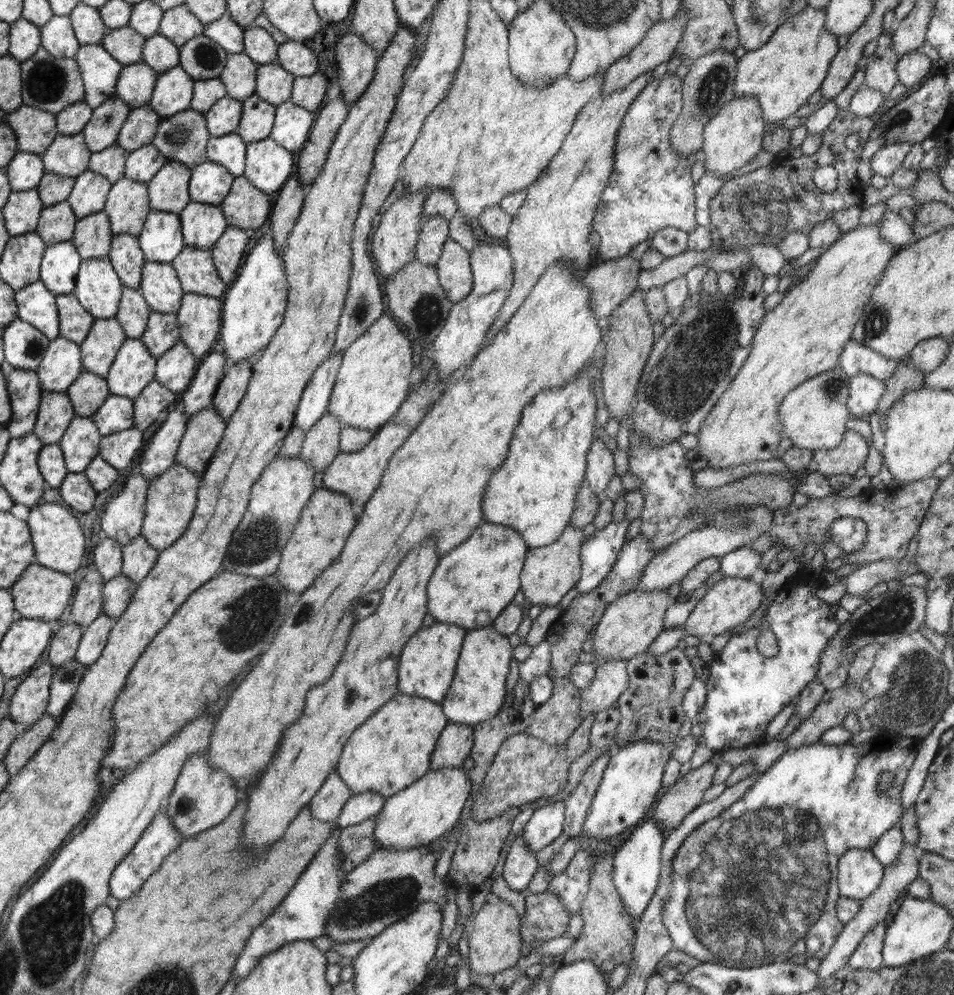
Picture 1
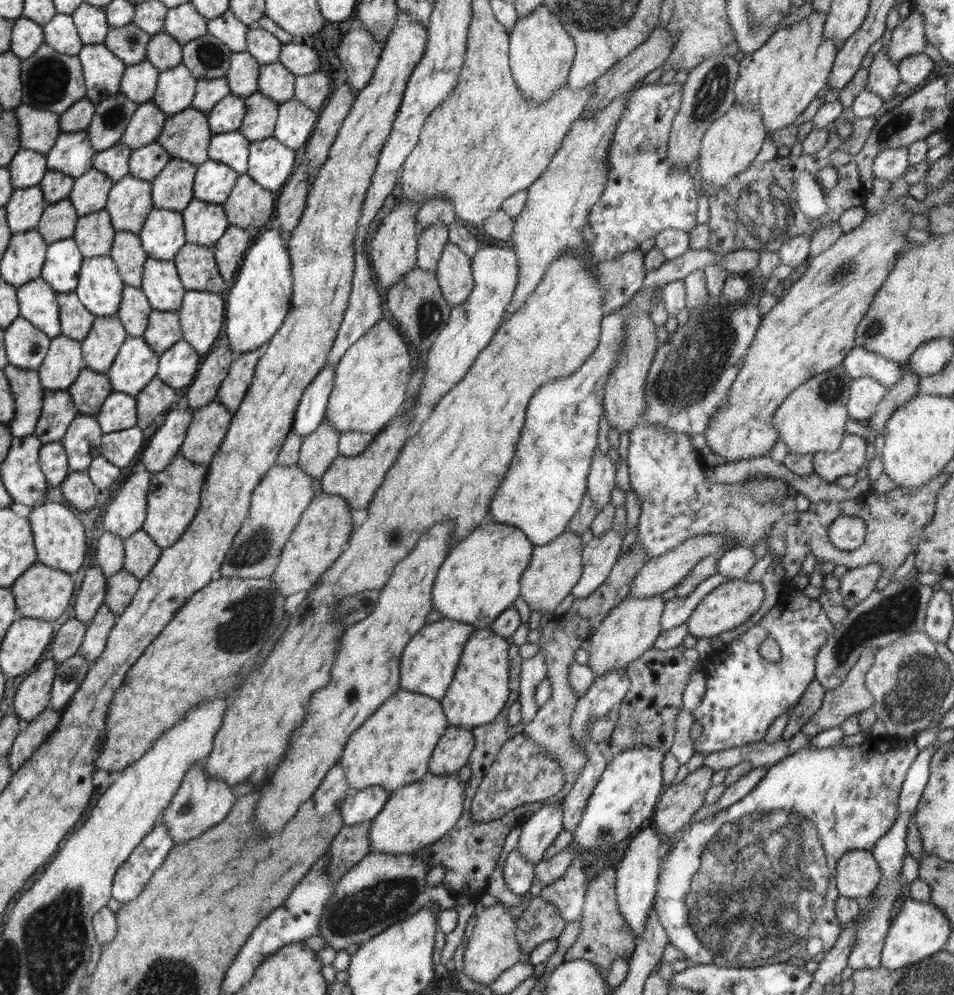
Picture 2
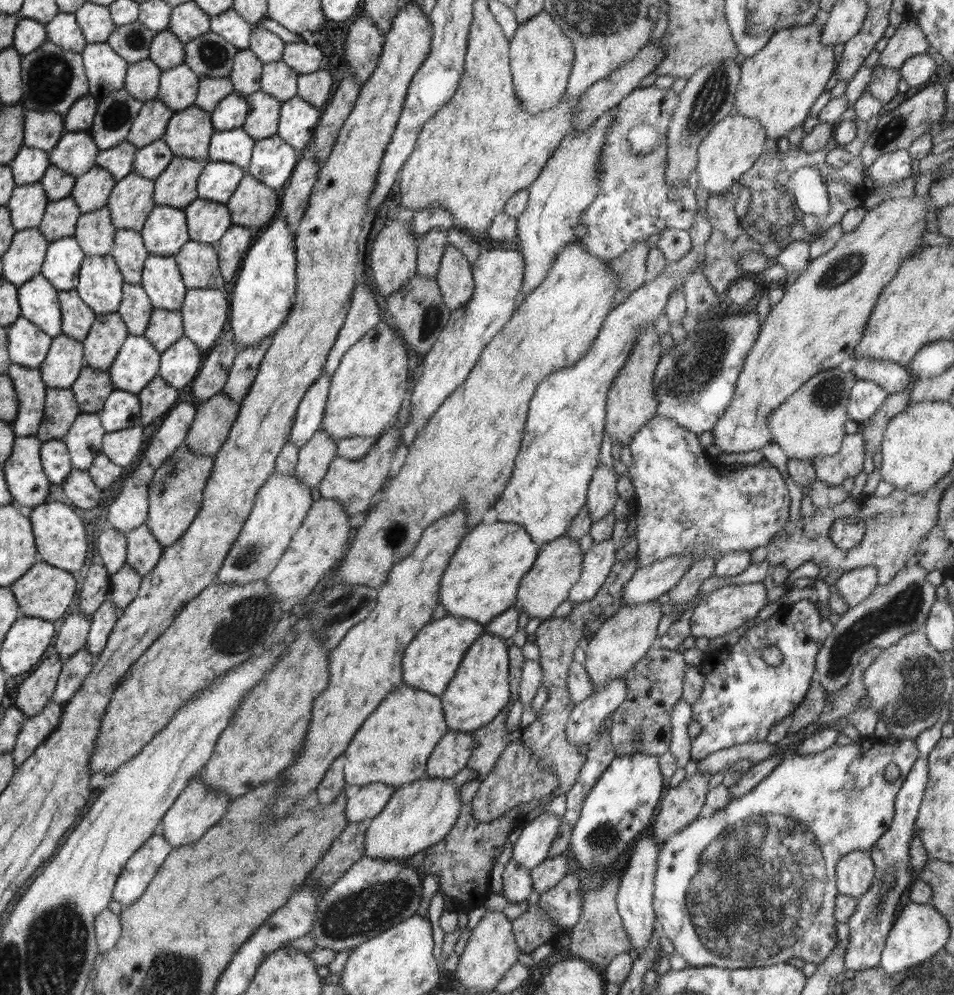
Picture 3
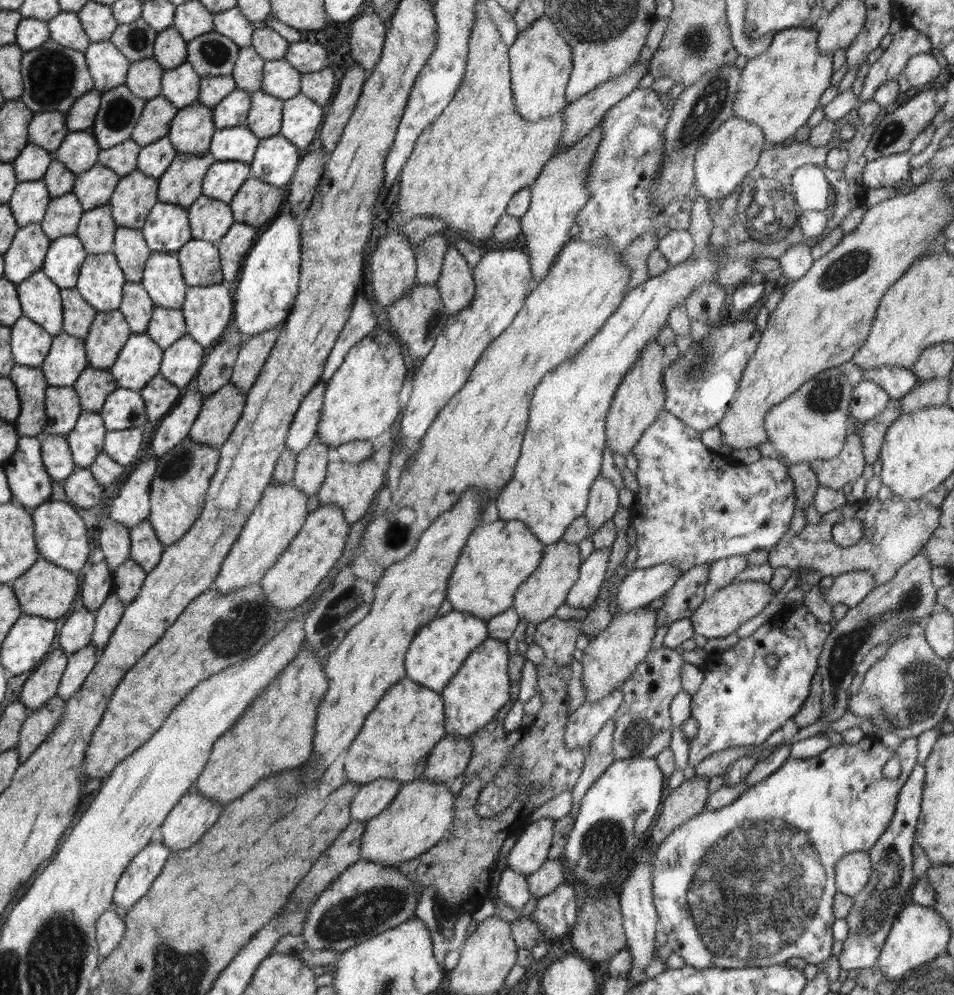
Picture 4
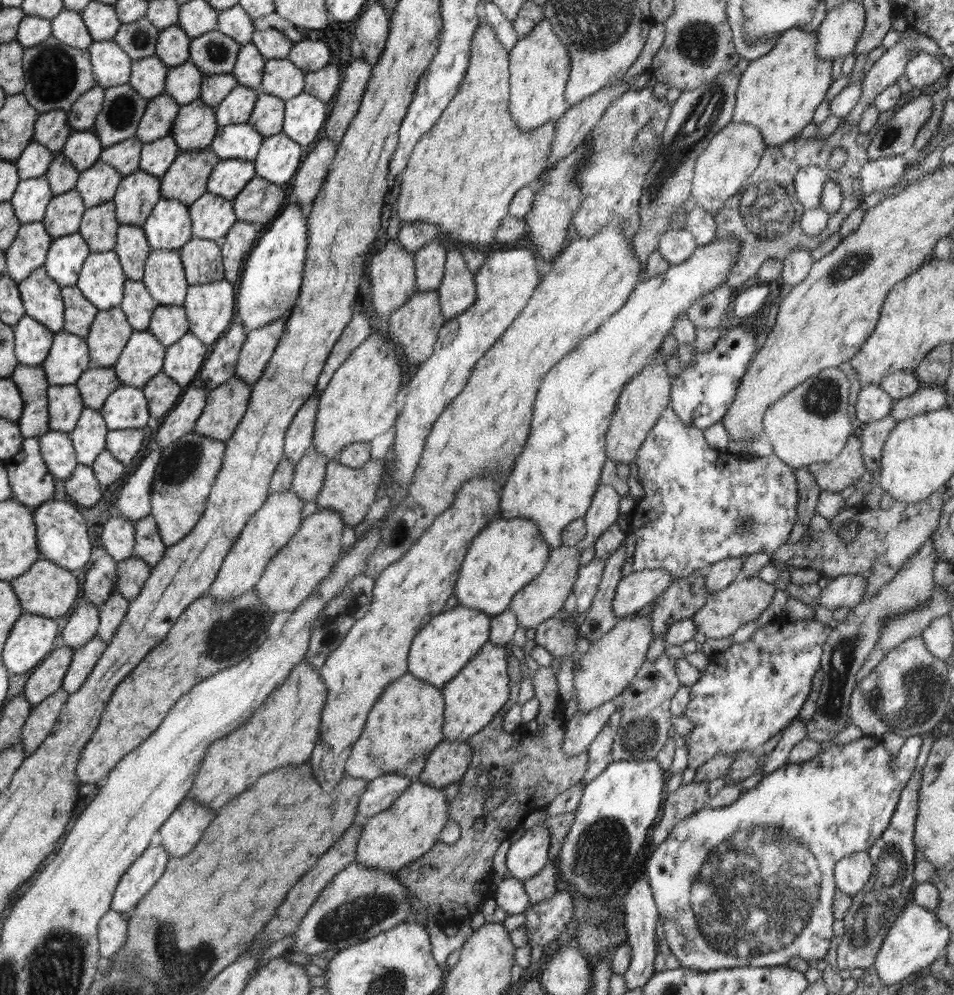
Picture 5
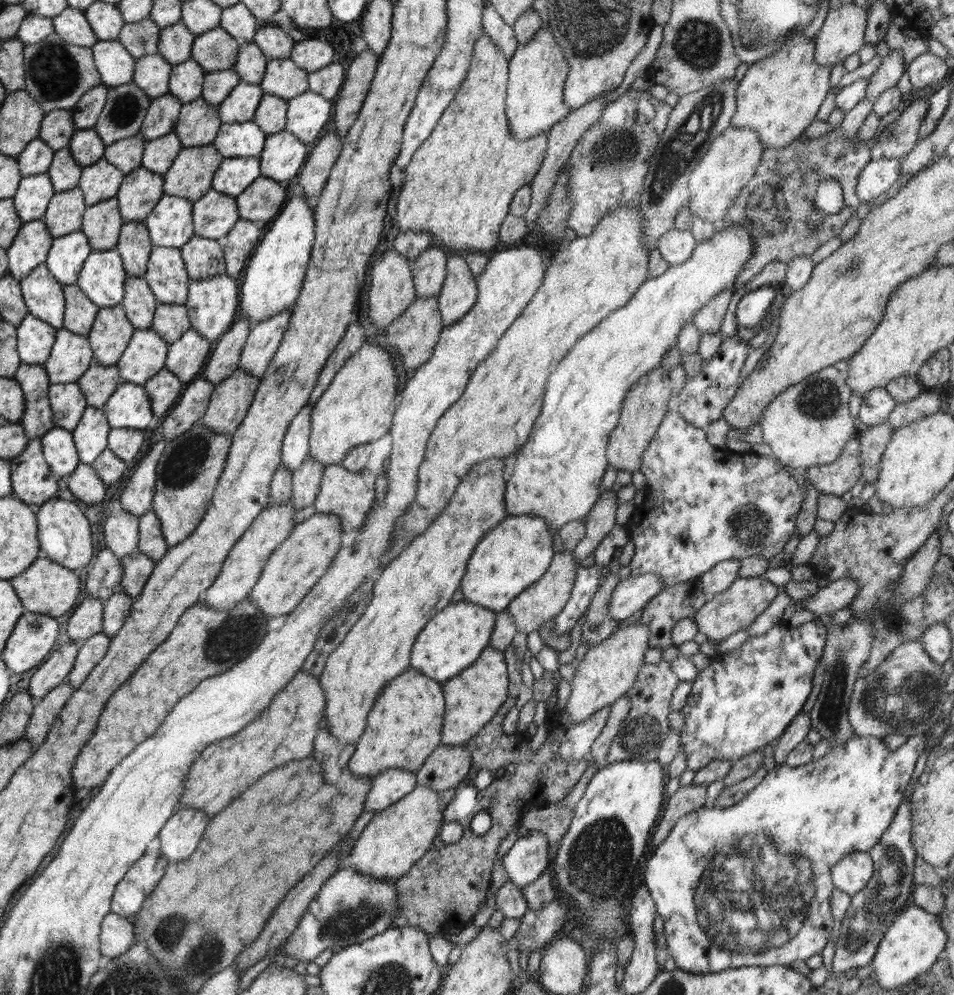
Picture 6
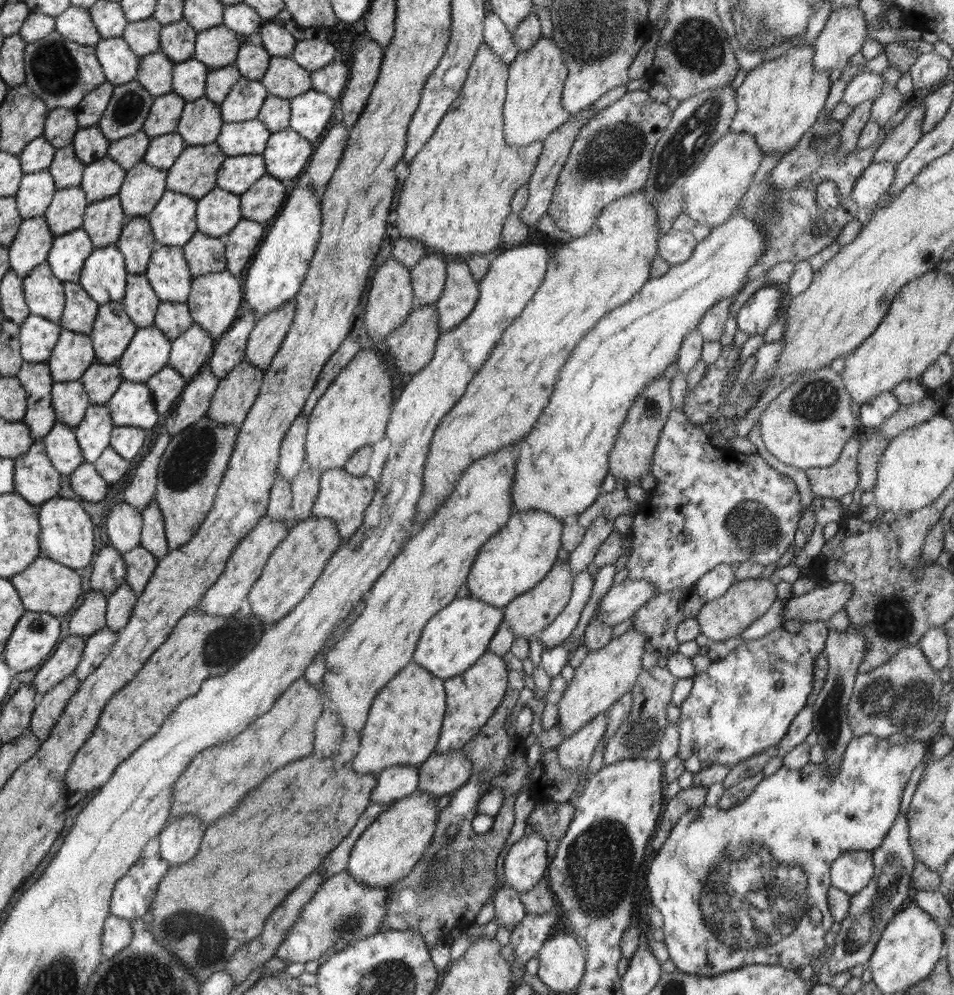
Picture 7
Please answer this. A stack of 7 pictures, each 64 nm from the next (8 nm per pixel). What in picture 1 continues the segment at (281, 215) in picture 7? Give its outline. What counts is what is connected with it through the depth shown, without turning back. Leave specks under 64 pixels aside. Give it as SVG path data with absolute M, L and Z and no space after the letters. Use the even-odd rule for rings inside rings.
M263 235L252 242L244 265L235 277L236 282L228 285L222 305L222 326L218 349L226 353L226 369L234 363L260 354L280 328L288 306L288 278L284 271L282 252L276 249L274 237Z

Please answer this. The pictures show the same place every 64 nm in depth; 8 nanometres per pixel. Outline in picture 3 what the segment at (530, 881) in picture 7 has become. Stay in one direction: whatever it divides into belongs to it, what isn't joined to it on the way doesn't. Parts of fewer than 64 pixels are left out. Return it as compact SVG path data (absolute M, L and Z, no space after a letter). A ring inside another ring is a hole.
M546 810L532 821L527 821L522 828L511 858L518 866L532 870L546 859L550 846L558 834L562 818Z

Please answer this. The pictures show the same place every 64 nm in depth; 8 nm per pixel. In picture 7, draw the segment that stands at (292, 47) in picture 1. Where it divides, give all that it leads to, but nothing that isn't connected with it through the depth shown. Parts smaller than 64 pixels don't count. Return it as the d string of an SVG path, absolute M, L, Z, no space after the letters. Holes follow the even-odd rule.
M300 40L297 42L291 57L301 68L313 74L320 68L332 63L335 54L336 48L331 42Z

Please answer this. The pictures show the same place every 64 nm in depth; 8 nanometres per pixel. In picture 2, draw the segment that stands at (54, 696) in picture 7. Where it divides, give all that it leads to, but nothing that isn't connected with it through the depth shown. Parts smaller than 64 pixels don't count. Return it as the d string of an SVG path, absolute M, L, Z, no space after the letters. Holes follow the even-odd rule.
M47 706L34 720L28 723L26 730L20 731L7 754L12 772L24 765L32 753L56 730L61 713Z

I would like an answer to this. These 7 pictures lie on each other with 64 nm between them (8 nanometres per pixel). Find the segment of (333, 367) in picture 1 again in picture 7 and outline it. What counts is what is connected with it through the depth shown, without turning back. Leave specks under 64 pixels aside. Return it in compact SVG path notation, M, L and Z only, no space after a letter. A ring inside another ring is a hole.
M300 414L290 425L280 447L277 474L290 484L301 468L306 466L307 430L307 417Z

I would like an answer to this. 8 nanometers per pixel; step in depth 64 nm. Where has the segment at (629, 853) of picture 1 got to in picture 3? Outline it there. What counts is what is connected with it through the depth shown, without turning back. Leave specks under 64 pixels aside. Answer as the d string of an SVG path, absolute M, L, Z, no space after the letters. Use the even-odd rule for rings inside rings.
M641 835L635 842L628 868L620 875L619 889L616 900L618 912L622 919L624 930L633 946L633 955L642 954L650 946L650 938L654 928L658 927L656 913L653 907L654 879L656 876L656 859L658 859L660 843L655 837Z

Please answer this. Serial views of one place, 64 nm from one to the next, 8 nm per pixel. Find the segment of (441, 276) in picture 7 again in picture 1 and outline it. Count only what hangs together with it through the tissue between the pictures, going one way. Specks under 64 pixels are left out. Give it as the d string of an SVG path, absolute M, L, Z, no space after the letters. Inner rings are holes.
M432 216L422 221L416 259L426 266L435 266L440 258L443 244L449 238L449 221L440 216Z

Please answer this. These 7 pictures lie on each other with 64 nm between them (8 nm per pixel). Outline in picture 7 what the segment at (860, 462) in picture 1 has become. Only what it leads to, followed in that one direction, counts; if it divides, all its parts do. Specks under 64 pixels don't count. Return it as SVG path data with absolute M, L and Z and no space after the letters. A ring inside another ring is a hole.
M851 438L832 466L805 470L815 497L839 499L853 493L858 485L858 455L861 440Z

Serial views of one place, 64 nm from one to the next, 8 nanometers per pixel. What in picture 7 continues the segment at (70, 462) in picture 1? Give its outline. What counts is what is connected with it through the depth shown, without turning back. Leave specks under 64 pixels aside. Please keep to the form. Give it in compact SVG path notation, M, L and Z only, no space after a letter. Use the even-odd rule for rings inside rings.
M91 404L86 409L84 420L75 427L84 462L93 464L104 449L110 447L110 436L114 427L106 405Z

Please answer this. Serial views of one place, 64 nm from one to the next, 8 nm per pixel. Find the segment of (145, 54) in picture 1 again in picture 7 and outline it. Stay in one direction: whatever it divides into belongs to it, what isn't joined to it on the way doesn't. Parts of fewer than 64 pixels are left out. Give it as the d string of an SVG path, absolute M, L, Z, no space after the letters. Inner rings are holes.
M186 20L170 23L161 29L159 51L175 63L192 59L197 31Z

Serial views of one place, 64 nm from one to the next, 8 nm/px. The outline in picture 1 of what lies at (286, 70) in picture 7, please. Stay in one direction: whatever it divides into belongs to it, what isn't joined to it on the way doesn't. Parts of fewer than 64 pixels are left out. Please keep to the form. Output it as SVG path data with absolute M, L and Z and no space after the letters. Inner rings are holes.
M277 62L260 65L255 93L260 99L278 106L291 98L294 80L295 77Z

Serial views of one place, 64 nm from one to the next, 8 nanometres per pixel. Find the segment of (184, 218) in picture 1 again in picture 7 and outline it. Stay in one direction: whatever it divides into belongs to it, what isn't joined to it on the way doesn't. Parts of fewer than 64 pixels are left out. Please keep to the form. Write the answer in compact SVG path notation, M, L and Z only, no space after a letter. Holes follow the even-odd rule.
M217 186L197 200L196 228L208 236L220 238L228 234L241 218L240 197L236 193Z

